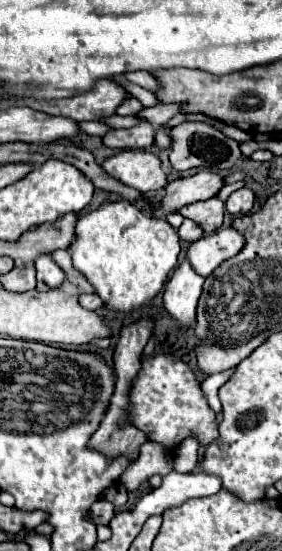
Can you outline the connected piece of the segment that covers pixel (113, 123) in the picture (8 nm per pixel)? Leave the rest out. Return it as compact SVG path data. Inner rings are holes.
M111 115L111 117L107 117L107 119L101 119L101 121L105 121L111 129L123 129L123 127L133 127L133 125L137 125L141 119L137 119L137 117L119 117L119 115Z

